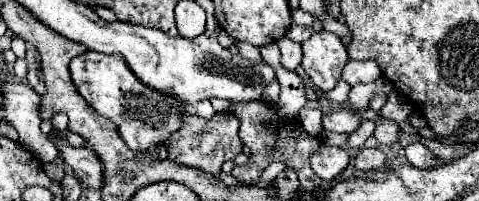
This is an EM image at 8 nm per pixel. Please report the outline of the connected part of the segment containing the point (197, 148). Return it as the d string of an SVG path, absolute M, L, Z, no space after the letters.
M230 110L216 112L210 120L202 120L196 114L192 116L184 114L180 130L176 130L172 138L168 138L168 144L166 144L168 160L178 162L182 166L200 168L212 176L220 176L222 164L228 160L234 160L242 152L242 140L238 136L238 126L240 122L234 114L230 114Z

